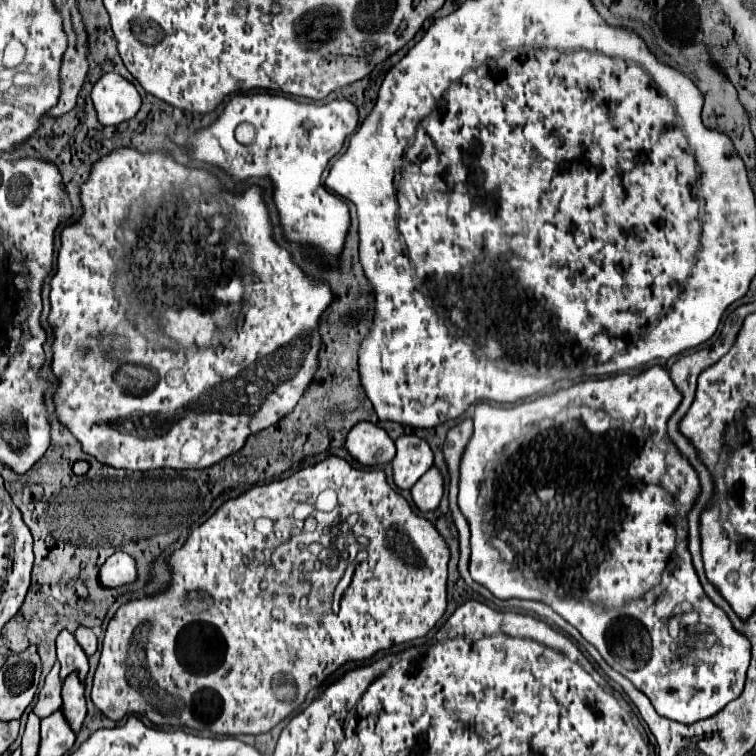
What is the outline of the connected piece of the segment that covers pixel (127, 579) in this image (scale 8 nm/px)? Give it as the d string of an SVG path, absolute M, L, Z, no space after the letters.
M115 552L99 570L99 580L107 588L119 588L137 580L137 562L127 552Z

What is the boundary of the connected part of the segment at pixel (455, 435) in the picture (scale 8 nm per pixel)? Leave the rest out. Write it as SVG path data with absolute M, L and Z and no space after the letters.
M465 418L463 422L455 424L449 432L447 432L447 440L443 444L443 456L449 468L449 500L451 500L451 510L457 508L457 484L459 484L459 462L461 462L461 454L471 438L473 432L473 422L471 418Z

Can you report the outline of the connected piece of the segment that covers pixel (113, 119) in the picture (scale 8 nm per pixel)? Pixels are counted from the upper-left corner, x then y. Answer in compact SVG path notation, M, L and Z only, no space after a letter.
M115 72L103 74L95 82L91 100L97 112L97 120L103 126L117 126L133 118L141 108L141 96L137 88L127 78Z

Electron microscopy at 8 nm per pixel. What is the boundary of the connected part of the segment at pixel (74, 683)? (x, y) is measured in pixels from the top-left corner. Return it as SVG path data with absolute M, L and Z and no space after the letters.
M75 674L67 676L67 680L63 682L63 704L61 704L61 712L69 724L69 728L73 728L73 732L77 734L83 726L87 708L85 708L85 696L83 696L83 682L79 682L79 678Z

